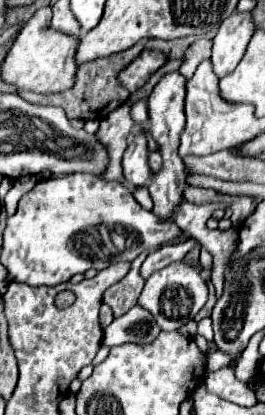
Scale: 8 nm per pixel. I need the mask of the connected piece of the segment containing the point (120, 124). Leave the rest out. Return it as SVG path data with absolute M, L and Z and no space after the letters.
M130 106L116 108L114 112L110 112L110 116L106 116L106 120L100 122L96 136L98 140L102 140L102 144L106 144L110 152L110 168L108 172L102 174L104 180L124 182L120 162L128 144L128 136L132 134L132 128L134 128L134 120L130 116Z

